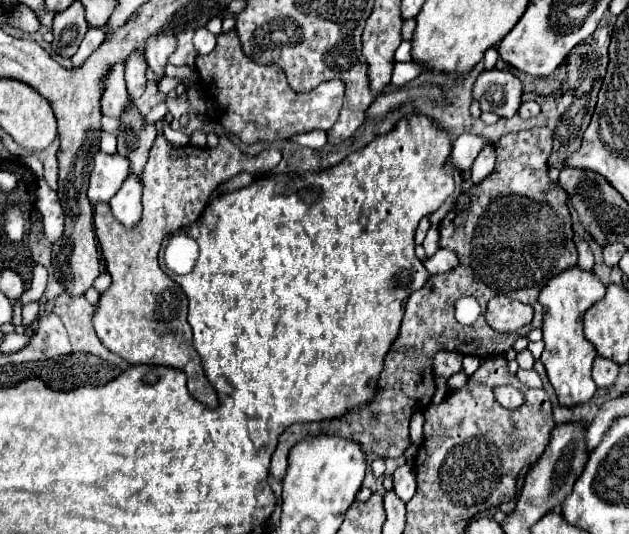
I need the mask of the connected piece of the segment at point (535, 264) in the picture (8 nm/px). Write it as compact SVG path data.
M534 127L530 131L520 131L520 133L510 133L504 135L496 143L496 167L494 171L478 185L474 185L468 193L462 193L456 199L456 207L442 219L440 223L440 247L442 249L452 249L460 265L448 273L432 275L428 283L420 289L414 291L406 303L406 315L398 333L398 339L392 343L384 371L378 381L378 395L368 405L366 409L356 409L344 417L330 419L330 421L320 421L320 423L296 423L290 425L278 439L278 447L274 451L272 463L270 463L270 475L276 481L282 481L282 477L288 471L288 453L290 449L304 439L318 437L318 435L336 435L336 437L348 437L356 441L364 453L374 453L382 459L386 457L400 457L406 447L412 443L408 435L408 423L414 411L426 409L432 403L434 397L434 369L432 361L434 355L440 351L454 351L460 355L474 355L480 359L486 357L504 357L508 349L512 349L514 341L520 337L526 337L532 327L522 327L516 333L496 333L482 317L474 325L460 325L454 317L454 305L460 297L476 297L480 307L484 309L486 303L496 297L496 295L510 295L512 299L520 299L522 303L532 305L534 309L534 321L532 325L542 327L542 305L538 303L538 295L542 285L546 285L554 275L566 271L568 267L576 265L578 251L574 245L574 233L572 233L572 223L570 223L570 211L566 205L566 193L564 189L548 179L548 155L552 151L552 131L546 127Z

